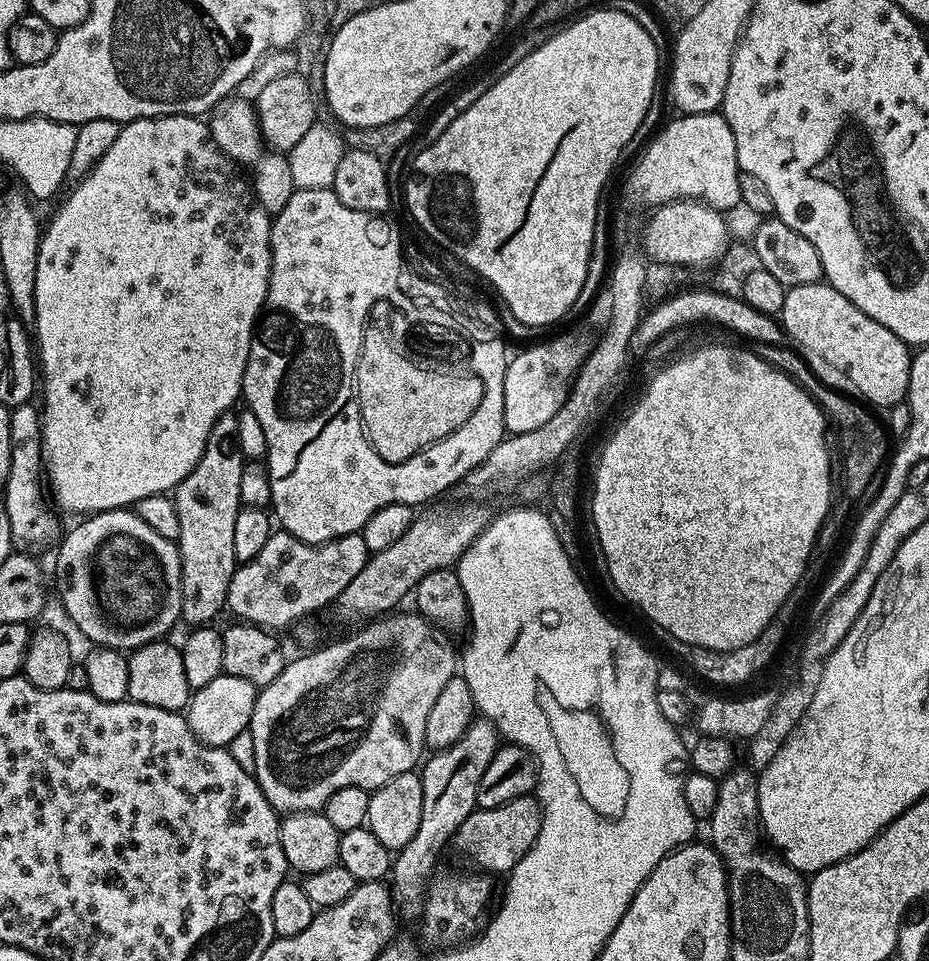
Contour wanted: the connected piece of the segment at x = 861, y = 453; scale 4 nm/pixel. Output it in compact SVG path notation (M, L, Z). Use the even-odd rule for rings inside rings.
M752 344L750 350L755 356L762 358L762 362L774 366L779 372L785 372L797 386L804 389L804 393L807 396L811 396L820 405L820 411L830 421L831 427L832 424L836 427L836 436L840 439L840 464L844 467L845 494L848 496L860 496L864 491L867 493L873 487L874 481L877 479L878 473L881 471L882 465L890 452L890 444L888 448L889 437L886 435L885 425L881 421L879 424L867 412L869 409L863 403L853 399L851 395L848 395L849 397L843 396L842 393L835 392L832 388L827 388L808 369L807 362L803 360L805 357L795 347L792 347L793 349L788 347L784 344Z

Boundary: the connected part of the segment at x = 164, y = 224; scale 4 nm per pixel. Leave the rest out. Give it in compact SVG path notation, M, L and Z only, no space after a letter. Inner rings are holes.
M151 116L141 120L129 120L123 125L114 138L114 146L102 154L97 164L91 165L88 177L65 198L60 204L60 209L52 216L52 221L47 222L43 229L43 236L38 246L38 268L34 283L34 310L36 318L34 321L34 348L38 353L38 384L44 388L44 404L40 413L40 458L42 461L42 472L46 477L46 484L52 487L52 496L56 504L64 512L84 512L80 514L95 514L97 512L115 512L134 506L142 498L151 496L162 496L171 493L187 476L192 473L194 466L202 458L206 450L206 442L210 438L210 430L229 411L228 408L235 400L239 401L242 396L242 378L246 374L246 362L250 358L250 346L252 337L258 327L258 321L266 308L268 298L268 283L272 273L272 221L273 217L261 206L256 193L247 175L240 172L236 161L232 160L220 149L218 142L214 142L211 127L203 119L195 116Z

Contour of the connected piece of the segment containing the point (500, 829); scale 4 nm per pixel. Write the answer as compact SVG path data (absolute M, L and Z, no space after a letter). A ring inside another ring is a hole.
M535 795L519 796L502 806L493 808L477 807L470 813L466 822L456 831L454 848L457 848L472 864L477 864L484 872L501 872L507 874L534 846L534 838L538 838L542 809Z

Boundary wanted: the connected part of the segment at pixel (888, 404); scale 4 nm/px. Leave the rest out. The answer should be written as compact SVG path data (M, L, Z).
M821 282L788 289L779 319L785 333L791 339L793 336L805 353L813 352L818 359L825 360L830 367L840 371L852 383L851 391L861 401L877 404L883 410L905 403L913 357L909 345L886 330L882 322L874 322L874 318L858 310L854 302L838 294L831 284Z

